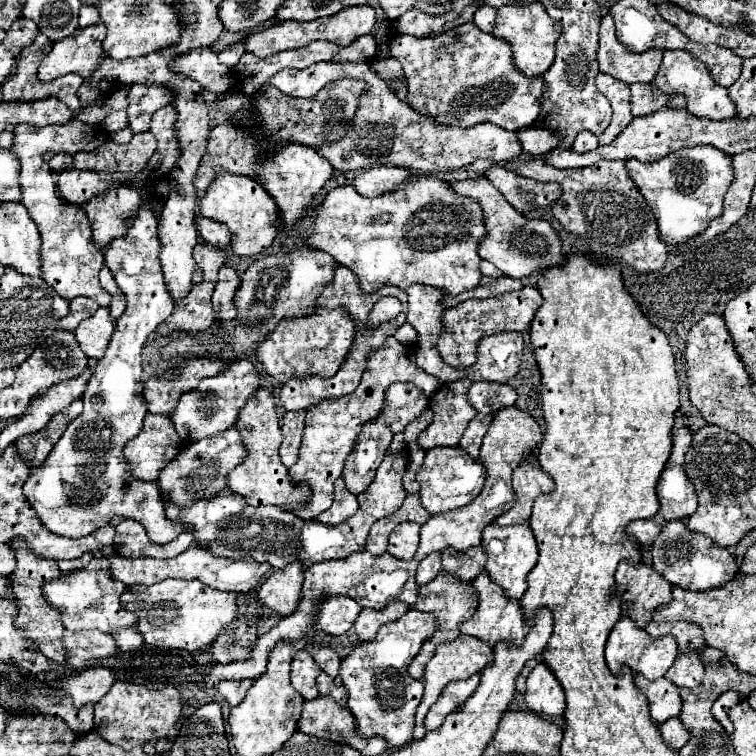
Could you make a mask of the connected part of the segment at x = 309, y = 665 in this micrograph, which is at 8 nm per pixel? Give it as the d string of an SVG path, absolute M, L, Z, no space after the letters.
M302 649L294 655L291 664L290 680L296 685L296 689L302 693L304 699L318 697L316 689L316 677L322 673L322 669L314 663L312 655Z

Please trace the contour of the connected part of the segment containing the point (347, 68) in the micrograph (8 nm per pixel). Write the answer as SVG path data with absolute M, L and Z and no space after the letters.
M316 63L314 69L304 73L308 79L312 77L310 73L330 73L330 81L342 77L362 79L370 87L366 95L362 95L358 115L346 137L318 151L338 171L346 173L356 169L372 169L378 165L394 165L410 167L418 173L438 173L468 167L476 159L494 159L496 163L506 163L524 153L516 133L502 131L502 127L494 127L492 123L474 125L470 129L438 127L432 119L418 115L418 111L410 111L410 107L406 107L406 103L400 101L378 75L374 75L368 63Z

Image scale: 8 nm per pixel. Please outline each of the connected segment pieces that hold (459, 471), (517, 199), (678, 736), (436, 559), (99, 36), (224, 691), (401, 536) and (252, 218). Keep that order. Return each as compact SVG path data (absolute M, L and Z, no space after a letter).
M434 447L426 451L426 457L422 463L422 469L416 475L416 481L420 483L420 499L424 509L428 509L430 515L438 515L444 511L464 507L478 497L484 485L484 467L480 461L474 461L460 447Z
M490 167L484 175L522 215L546 207L558 201L558 197L562 195L562 187L558 183L538 183L534 179L516 177L512 171L506 171L504 167Z
M670 719L670 721L666 721L666 723L662 723L660 725L660 733L662 733L662 737L664 737L664 741L672 747L672 749L680 749L680 747L684 747L688 741L690 741L690 737L692 737L692 733L680 723L680 719Z
M430 553L426 559L420 561L416 571L416 583L426 585L440 573L440 553Z
M98 21L96 25L76 29L70 37L54 43L52 51L40 63L38 79L50 83L68 73L78 73L80 77L92 75L104 57L104 29L106 25Z
M242 679L242 681L222 681L216 685L218 693L234 707L238 703L242 703L246 691L252 687L254 679Z
M400 523L390 533L386 553L390 553L396 559L404 559L404 561L412 559L416 549L418 549L418 533L420 533L420 525L416 525L416 523Z
M218 171L214 183L200 199L200 213L212 221L220 221L230 229L230 249L236 255L258 255L268 249L278 233L276 221L280 219L278 207L270 195L252 179L230 171Z

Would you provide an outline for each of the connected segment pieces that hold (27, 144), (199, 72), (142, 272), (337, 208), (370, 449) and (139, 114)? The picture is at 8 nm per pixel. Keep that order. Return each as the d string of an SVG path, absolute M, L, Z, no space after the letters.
M70 121L66 125L18 125L14 129L14 147L12 151L20 159L20 185L22 185L22 205L28 209L30 217L38 225L42 237L42 279L64 299L72 301L74 297L90 297L100 307L108 307L112 295L104 291L98 281L98 273L104 263L102 251L94 251L90 243L90 223L78 207L62 207L62 199L56 193L56 185L52 181L52 171L44 161L44 153L80 153L80 151L96 151L108 141L110 133L102 125L88 125L82 121Z
M212 49L186 51L170 63L170 69L176 75L198 81L204 89L216 95L222 95L234 83L232 71L218 61L218 55Z
M144 203L142 215L130 223L130 235L126 239L114 239L106 249L106 267L124 291L128 307L116 323L106 355L96 363L90 383L82 393L82 415L68 425L46 461L32 469L24 485L28 503L38 511L40 521L62 537L82 537L76 529L92 533L98 527L108 525L112 515L142 523L150 543L156 545L170 543L180 533L190 531L190 525L166 517L158 485L136 479L122 453L124 445L140 433L146 415L146 399L142 395L142 345L174 309L174 299L166 291L158 263L156 225L156 217Z
M414 175L398 189L372 199L358 195L354 187L336 187L314 213L316 221L302 239L352 269L366 295L384 285L408 289L416 283L458 295L474 289L482 277L478 257L478 243L486 233L482 211L472 199L454 195L450 183L434 175Z
M392 383L388 389L386 389L386 403L384 403L384 409L380 411L380 415L372 421L366 421L362 431L358 433L356 437L356 443L354 443L354 449L352 453L346 457L346 463L344 463L344 471L342 471L342 477L346 481L346 489L352 491L354 495L360 495L374 479L374 473L380 465L380 461L384 459L386 455L386 449L392 441L392 437L400 431L404 431L404 427L414 421L424 409L428 407L428 397L412 383Z
M134 85L128 99L128 121L132 133L150 131L152 113L174 103L174 91L166 85Z

